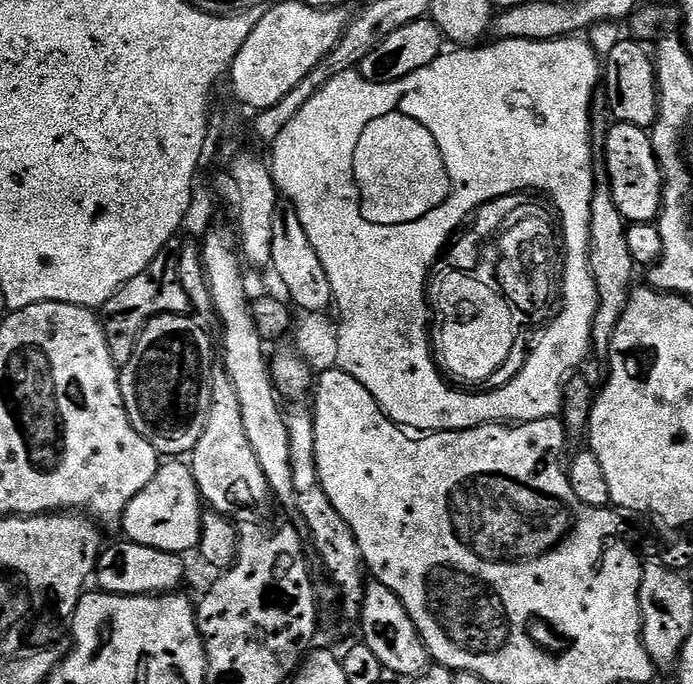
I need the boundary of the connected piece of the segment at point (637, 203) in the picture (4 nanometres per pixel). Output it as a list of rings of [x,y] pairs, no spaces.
[[[613,123],[609,127],[602,156],[608,159],[608,183],[612,185],[614,202],[624,221],[628,224],[653,223],[664,205],[664,176],[652,149],[651,135],[638,126]]]

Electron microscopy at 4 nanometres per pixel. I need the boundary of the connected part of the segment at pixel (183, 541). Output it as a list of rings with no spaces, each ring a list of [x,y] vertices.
[[[164,462],[150,478],[150,486],[142,490],[126,506],[122,517],[123,535],[135,544],[150,546],[154,550],[185,554],[200,547],[200,517],[202,501],[194,482],[191,467],[184,462]]]

